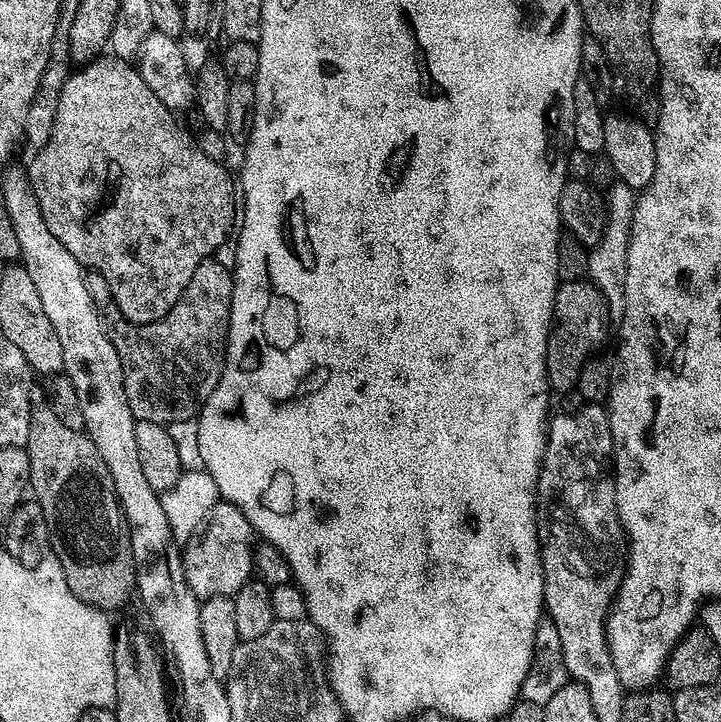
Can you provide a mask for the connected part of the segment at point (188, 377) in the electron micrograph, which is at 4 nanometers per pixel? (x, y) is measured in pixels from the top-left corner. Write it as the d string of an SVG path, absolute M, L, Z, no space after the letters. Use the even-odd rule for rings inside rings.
M208 257L199 264L194 272L182 297L174 304L170 311L158 322L134 324L128 321L117 304L113 302L109 283L102 274L95 270L85 273L87 290L96 306L101 310L105 332L110 338L111 345L118 352L119 362L124 371L124 385L126 398L130 402L132 417L146 422L158 422L165 426L180 424L183 420L195 421L204 409L204 404L214 394L214 386L218 386L220 375L224 369L224 353L226 351L229 310L233 296L233 273L215 257Z

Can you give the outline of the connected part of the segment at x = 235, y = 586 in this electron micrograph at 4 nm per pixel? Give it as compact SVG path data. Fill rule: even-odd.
M227 502L216 504L202 531L187 541L182 552L184 581L190 591L208 596L235 596L236 591L248 583L254 570L250 544L248 548L248 539L253 539L253 536L250 522L242 514L242 510L238 510L238 506Z

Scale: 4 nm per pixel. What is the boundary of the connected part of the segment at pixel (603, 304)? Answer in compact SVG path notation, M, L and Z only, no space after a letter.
M591 279L564 280L556 290L556 306L552 310L554 321L548 336L546 354L547 383L556 394L571 392L582 374L582 366L593 359L596 347L608 336L608 302Z

